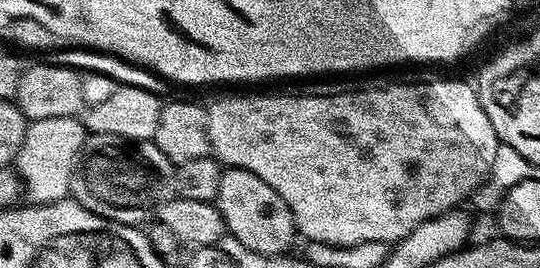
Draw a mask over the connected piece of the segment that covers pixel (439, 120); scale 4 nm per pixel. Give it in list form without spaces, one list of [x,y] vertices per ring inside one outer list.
[[[415,81],[412,85],[383,85],[380,89],[355,89],[352,93],[327,93],[324,97],[223,97],[220,101],[215,101],[209,105],[207,109],[207,118],[209,119],[209,143],[211,144],[211,153],[224,166],[233,169],[244,169],[245,171],[253,171],[253,175],[257,175],[257,179],[265,179],[265,183],[269,183],[269,187],[273,187],[273,191],[277,191],[277,195],[281,195],[281,199],[285,199],[285,203],[289,207],[289,211],[295,220],[296,230],[300,234],[304,233],[307,241],[316,241],[317,243],[329,243],[330,245],[370,245],[374,246],[375,241],[387,241],[386,243],[394,243],[405,239],[405,235],[409,235],[409,231],[413,231],[413,227],[417,227],[421,223],[425,223],[425,219],[433,219],[442,213],[450,213],[452,209],[462,206],[464,202],[470,198],[471,194],[486,181],[493,167],[493,159],[497,156],[497,147],[501,144],[497,131],[493,131],[493,123],[489,123],[489,115],[485,115],[485,107],[481,107],[479,95],[474,84],[471,85],[467,81]]]

